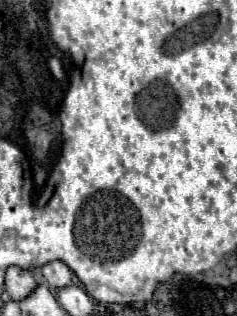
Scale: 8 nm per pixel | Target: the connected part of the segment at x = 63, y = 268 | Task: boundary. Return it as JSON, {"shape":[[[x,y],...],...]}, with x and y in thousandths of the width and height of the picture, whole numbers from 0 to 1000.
{"shape":[[[228,823],[228,829],[203,829],[194,842],[177,842],[177,867],[211,905],[253,911],[270,899],[304,899],[304,854],[253,823]]]}

